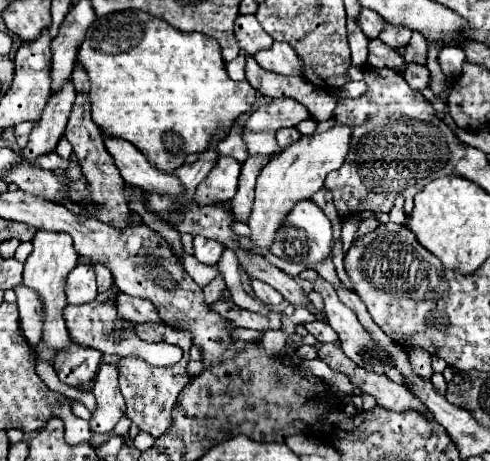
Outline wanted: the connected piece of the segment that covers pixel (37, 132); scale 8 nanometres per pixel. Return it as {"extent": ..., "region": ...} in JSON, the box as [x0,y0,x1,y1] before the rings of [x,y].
{"extent":[20,81,76,161],"region":[[[68,81],[62,91],[58,91],[48,99],[48,107],[44,107],[44,115],[40,117],[40,121],[36,121],[28,145],[20,151],[26,161],[36,159],[38,155],[52,153],[56,149],[60,137],[64,135],[64,127],[68,123],[70,109],[74,105],[74,97],[76,93],[72,81]]]}

